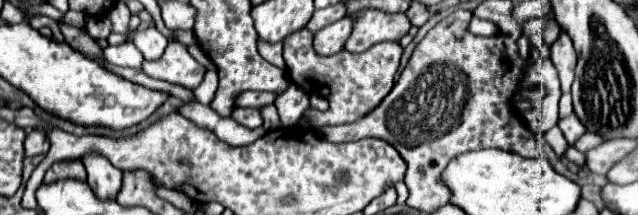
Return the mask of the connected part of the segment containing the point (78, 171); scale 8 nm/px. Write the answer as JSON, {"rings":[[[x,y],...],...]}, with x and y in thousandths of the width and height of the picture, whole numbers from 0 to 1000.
{"rings":[[[91,744],[85,753],[72,819],[69,819],[69,847],[78,856],[78,847],[88,847],[88,837],[97,837],[97,828],[122,828],[122,837],[135,837],[135,791],[132,791],[132,763],[129,744]]]}

